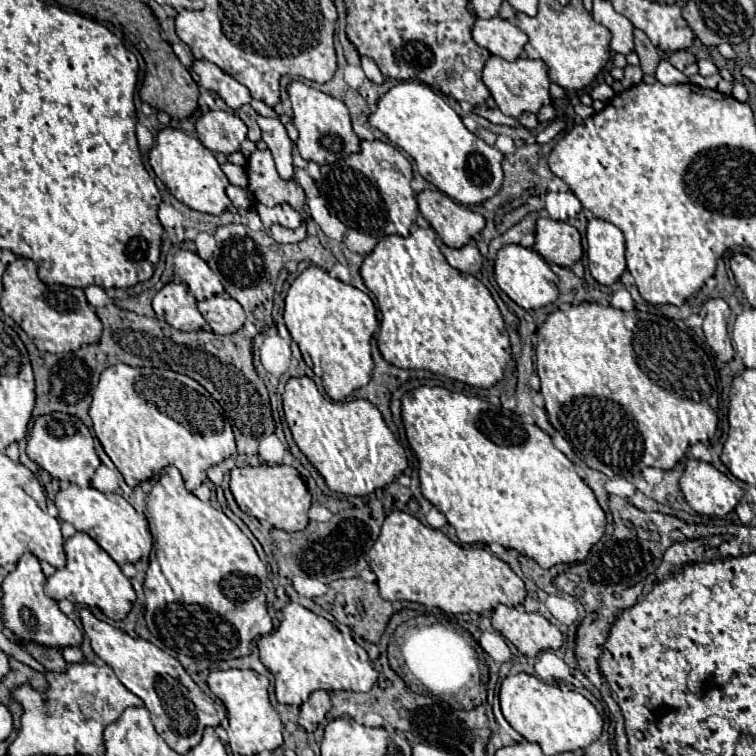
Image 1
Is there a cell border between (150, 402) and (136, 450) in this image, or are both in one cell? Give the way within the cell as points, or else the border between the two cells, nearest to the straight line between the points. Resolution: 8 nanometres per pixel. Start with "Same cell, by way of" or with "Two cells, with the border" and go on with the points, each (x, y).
Same cell, by way of (134, 442)

